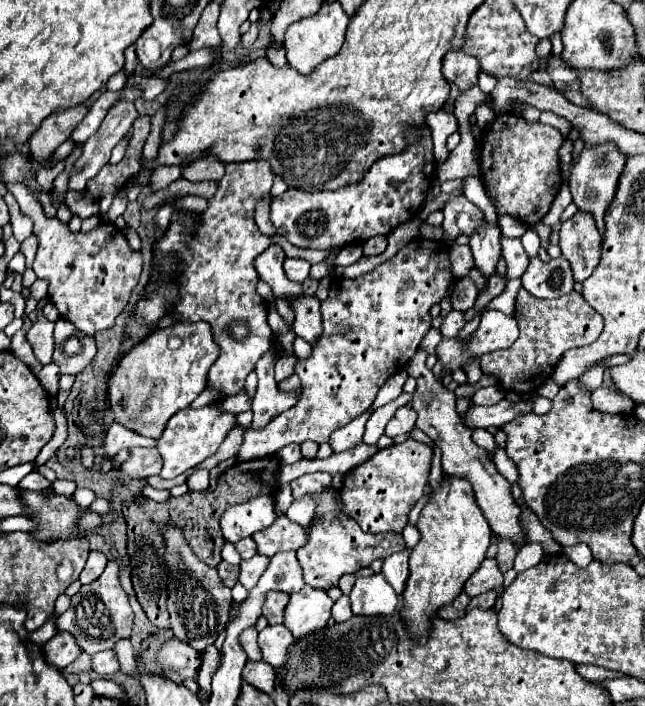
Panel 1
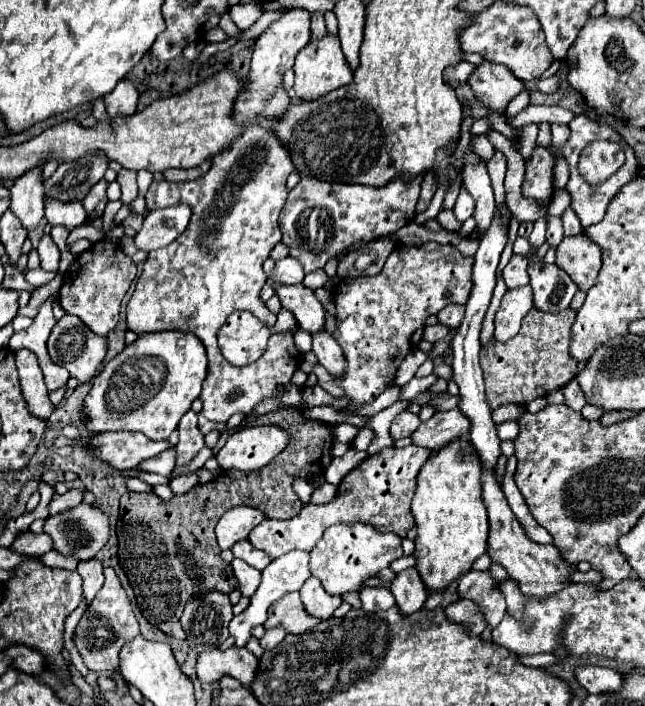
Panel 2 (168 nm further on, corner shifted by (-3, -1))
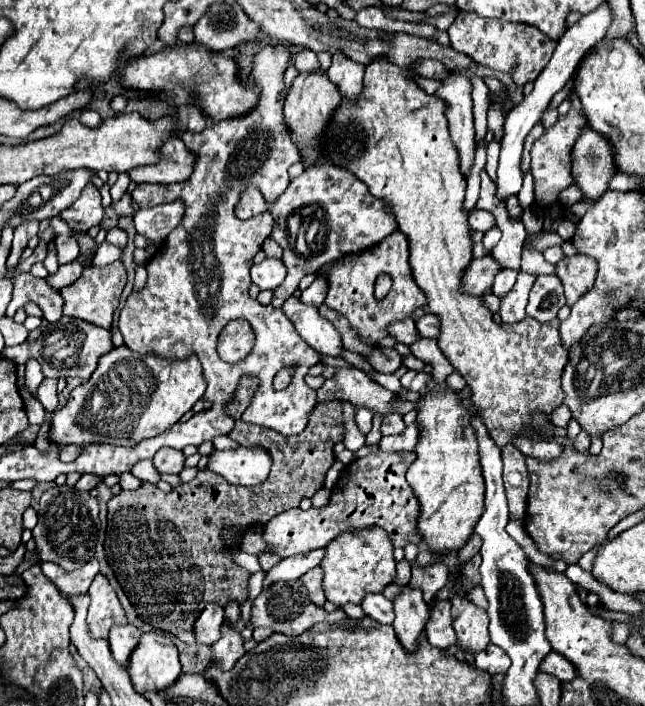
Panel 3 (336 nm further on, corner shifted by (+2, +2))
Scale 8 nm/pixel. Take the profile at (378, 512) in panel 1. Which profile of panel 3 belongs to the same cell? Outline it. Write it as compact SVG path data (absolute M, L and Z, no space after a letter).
M370 453L362 459L352 461L342 469L332 497L326 507L308 511L292 509L274 517L264 527L264 541L270 545L272 553L280 557L290 557L298 553L308 553L318 547L326 547L332 539L346 531L380 527L388 533L394 547L406 547L406 543L418 545L422 535L418 535L418 499L406 481L406 469L416 459L414 453Z

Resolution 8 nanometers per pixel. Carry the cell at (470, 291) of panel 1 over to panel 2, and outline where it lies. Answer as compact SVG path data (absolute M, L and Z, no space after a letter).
M451 304L451 306L445 306L437 318L441 324L449 326L449 328L457 328L463 320L463 314L465 314L465 306L459 306L459 304Z

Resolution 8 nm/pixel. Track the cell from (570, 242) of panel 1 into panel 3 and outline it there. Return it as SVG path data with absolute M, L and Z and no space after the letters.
M588 255L566 257L556 265L556 275L560 277L560 281L564 285L568 305L574 305L594 285L596 259L592 259Z

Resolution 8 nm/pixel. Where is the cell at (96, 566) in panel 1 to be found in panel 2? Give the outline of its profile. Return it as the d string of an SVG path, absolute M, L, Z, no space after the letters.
M91 558L91 560L79 562L77 572L83 578L83 594L87 602L91 602L99 592L99 588L103 586L103 564L97 558Z

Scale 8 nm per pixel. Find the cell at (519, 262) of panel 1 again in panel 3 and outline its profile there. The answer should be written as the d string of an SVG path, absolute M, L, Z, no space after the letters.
M502 269L498 275L496 275L496 281L494 281L494 287L492 287L492 293L496 297L504 297L512 285L516 283L516 277L518 277L518 271L512 271L512 269Z

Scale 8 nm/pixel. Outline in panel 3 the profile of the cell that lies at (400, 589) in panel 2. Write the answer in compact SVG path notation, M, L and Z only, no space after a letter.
M404 587L402 595L394 599L396 619L392 623L398 641L404 645L406 651L418 651L418 639L430 619L430 607L422 599L422 591L412 587Z

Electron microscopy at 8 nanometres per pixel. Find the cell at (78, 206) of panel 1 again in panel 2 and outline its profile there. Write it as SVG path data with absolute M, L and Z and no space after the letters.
M45 198L45 218L53 226L63 224L69 230L73 230L75 226L87 222L85 208L79 200L63 202L63 200L57 200L57 198Z

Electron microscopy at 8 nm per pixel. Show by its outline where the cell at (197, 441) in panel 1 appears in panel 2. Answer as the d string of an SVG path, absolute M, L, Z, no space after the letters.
M191 410L181 418L177 432L179 432L179 442L175 446L175 466L183 468L199 454L201 448L205 448L205 434L199 430L197 414L191 412Z

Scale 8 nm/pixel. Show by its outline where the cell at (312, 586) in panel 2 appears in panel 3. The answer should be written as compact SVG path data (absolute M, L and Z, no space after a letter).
M316 567L316 569L310 569L304 577L302 577L302 583L306 585L306 589L310 591L310 599L322 607L326 597L324 597L324 585L322 585L322 567Z

